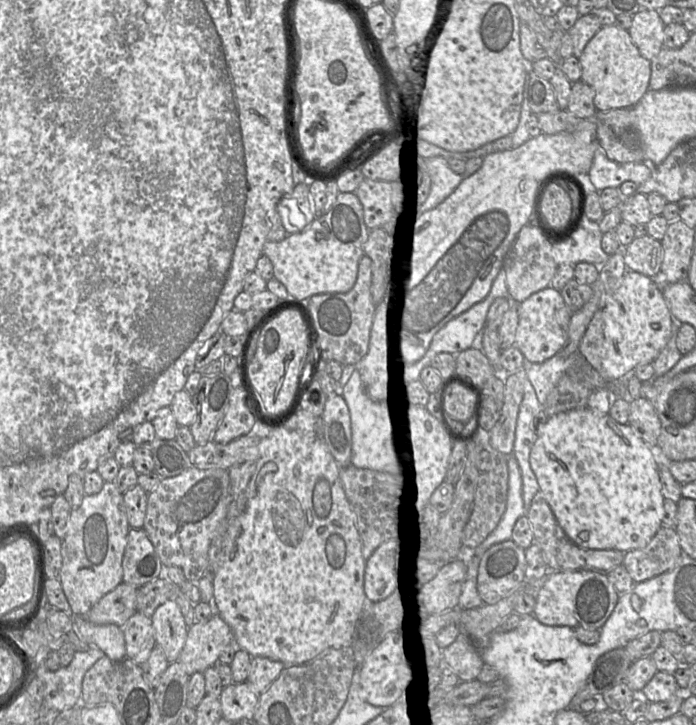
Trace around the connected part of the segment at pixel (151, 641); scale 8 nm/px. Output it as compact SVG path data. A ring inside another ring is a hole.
M136 611L121 629L125 639L126 657L138 665L146 662L156 646L151 617Z

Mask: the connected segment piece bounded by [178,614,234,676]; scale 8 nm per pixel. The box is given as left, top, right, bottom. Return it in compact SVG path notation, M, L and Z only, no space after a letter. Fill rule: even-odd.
M218 615L204 623L195 623L188 630L179 662L191 676L218 665L223 650L232 642L234 635L229 625Z

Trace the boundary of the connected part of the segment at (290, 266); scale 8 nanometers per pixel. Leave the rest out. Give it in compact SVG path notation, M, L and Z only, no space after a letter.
M340 192L330 210L316 216L305 229L280 241L267 241L263 255L270 259L274 278L286 287L292 299L304 300L322 293L346 293L356 283L369 233L359 198L353 192Z

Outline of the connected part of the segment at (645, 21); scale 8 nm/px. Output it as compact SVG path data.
M641 9L632 16L632 24L627 31L640 54L651 61L664 47L664 29L657 10Z

